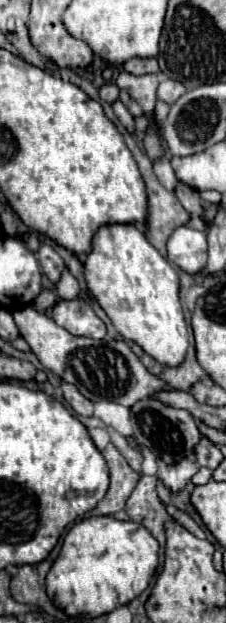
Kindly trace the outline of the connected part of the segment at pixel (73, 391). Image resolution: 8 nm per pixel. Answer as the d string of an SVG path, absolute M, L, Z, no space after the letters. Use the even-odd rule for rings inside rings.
M63 382L61 390L63 390L63 396L65 396L65 400L69 402L69 406L71 406L79 416L93 416L93 402L87 400L73 384Z

